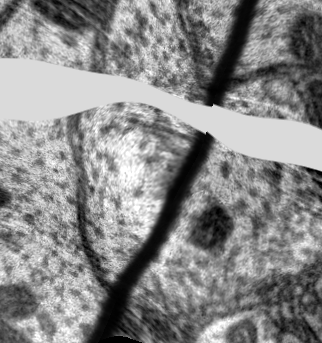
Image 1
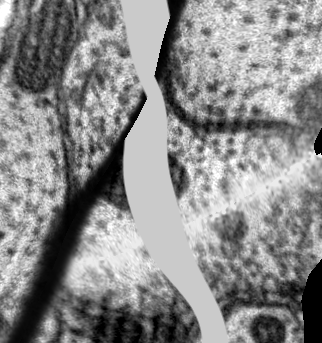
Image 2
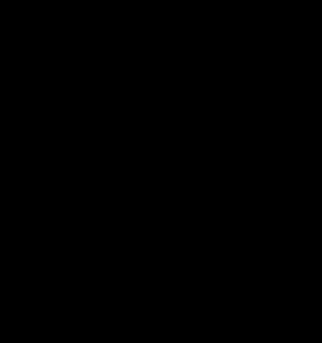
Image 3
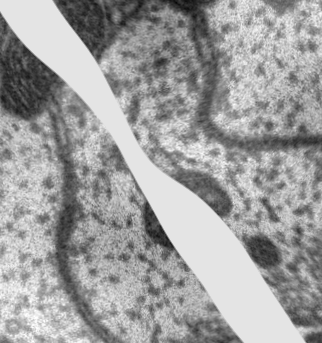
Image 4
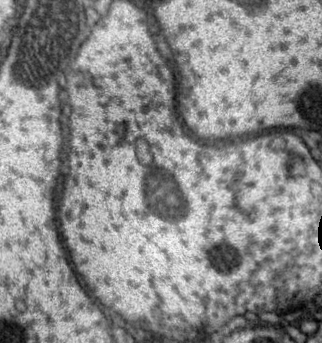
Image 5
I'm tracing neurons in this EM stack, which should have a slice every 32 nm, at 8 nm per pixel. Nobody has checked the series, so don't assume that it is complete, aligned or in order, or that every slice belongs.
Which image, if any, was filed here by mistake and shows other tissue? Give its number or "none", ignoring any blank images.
none

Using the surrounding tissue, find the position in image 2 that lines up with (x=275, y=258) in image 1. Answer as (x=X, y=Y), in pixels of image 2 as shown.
(x=292, y=262)

